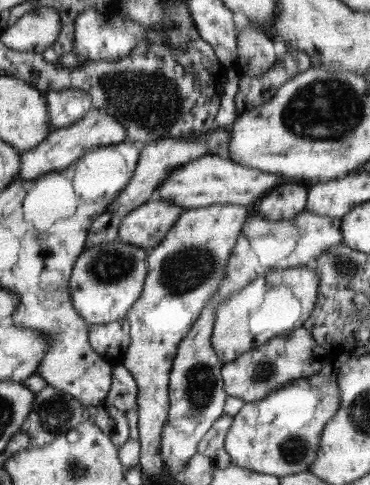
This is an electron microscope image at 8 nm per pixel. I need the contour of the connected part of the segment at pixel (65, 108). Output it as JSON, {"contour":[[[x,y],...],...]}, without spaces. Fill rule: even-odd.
{"contour":[[[65,88],[48,92],[47,97],[49,122],[55,131],[83,120],[86,113],[94,108],[93,96],[84,89]]]}

